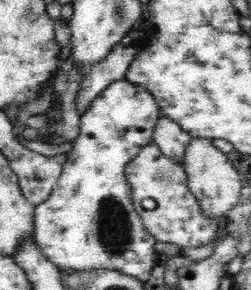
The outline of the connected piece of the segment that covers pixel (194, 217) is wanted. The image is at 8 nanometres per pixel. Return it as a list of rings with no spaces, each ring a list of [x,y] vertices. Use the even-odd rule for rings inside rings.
[[[144,144],[138,156],[124,171],[126,182],[130,184],[130,198],[134,209],[142,217],[142,226],[146,227],[150,235],[154,235],[156,242],[172,242],[182,248],[192,248],[210,244],[219,236],[223,224],[202,214],[196,197],[189,191],[184,164],[180,165],[162,155],[158,144]],[[144,198],[153,198],[156,207],[152,210],[144,209],[141,203]]]

